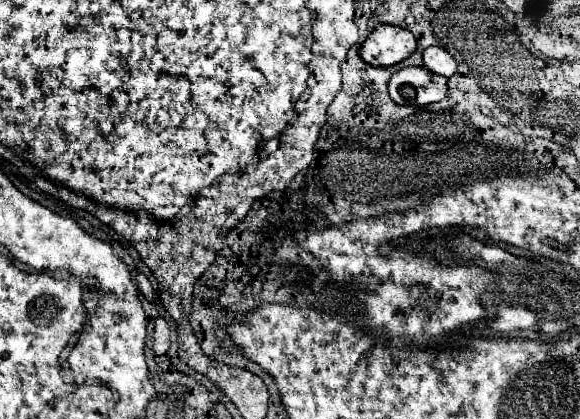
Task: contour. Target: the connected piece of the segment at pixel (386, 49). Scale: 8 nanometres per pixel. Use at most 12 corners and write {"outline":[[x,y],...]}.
{"outline":[[379,24],[359,54],[371,66],[393,66],[409,58],[411,32]]}

